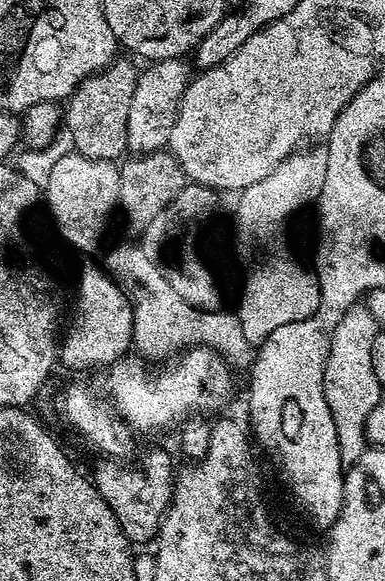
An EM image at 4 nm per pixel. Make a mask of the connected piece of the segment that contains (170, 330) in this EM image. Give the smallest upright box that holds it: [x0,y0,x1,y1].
[105,241,255,370]

